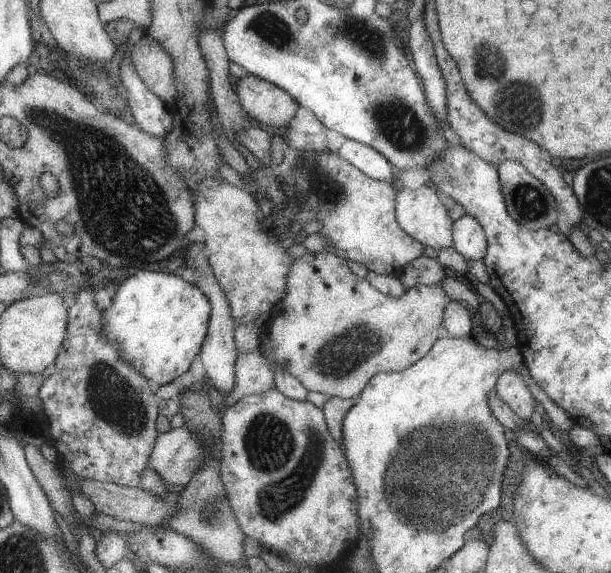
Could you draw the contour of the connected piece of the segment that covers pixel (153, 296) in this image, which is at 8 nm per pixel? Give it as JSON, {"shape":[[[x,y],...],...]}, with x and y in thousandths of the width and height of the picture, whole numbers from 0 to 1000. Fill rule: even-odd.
{"shape":[[[227,469],[223,478],[201,490],[183,524],[182,536],[167,546],[170,550],[167,581],[173,585],[177,595],[193,599],[193,606],[200,609],[200,623],[213,630],[219,644],[239,654],[254,675],[278,670],[308,647],[314,627],[329,614],[349,539],[337,511],[331,511],[331,504],[301,490],[290,476],[275,478],[250,469],[242,473]]]}

